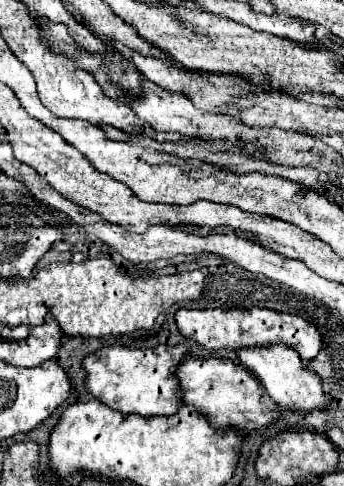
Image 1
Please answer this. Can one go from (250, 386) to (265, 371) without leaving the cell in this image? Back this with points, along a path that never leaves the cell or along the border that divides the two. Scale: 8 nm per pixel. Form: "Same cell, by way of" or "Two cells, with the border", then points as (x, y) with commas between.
Two cells, with the border (241, 364), (257, 376), (262, 382), (262, 387), (266, 388), (267, 394), (283, 410)

